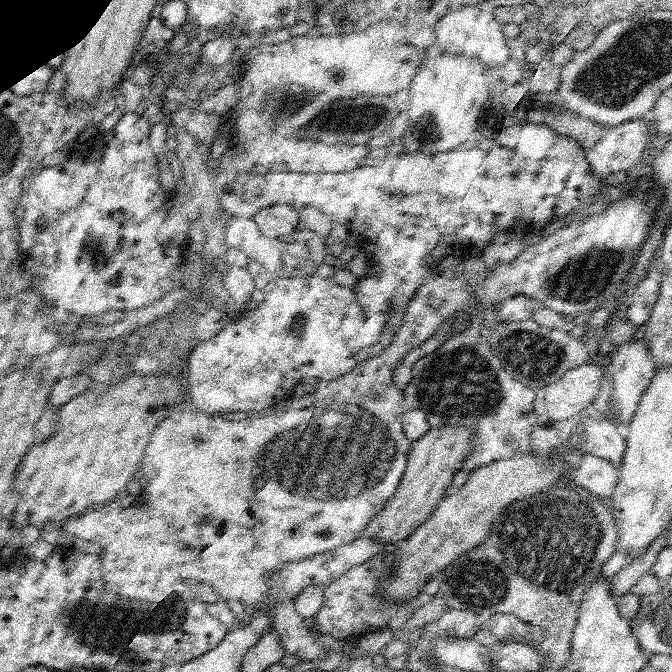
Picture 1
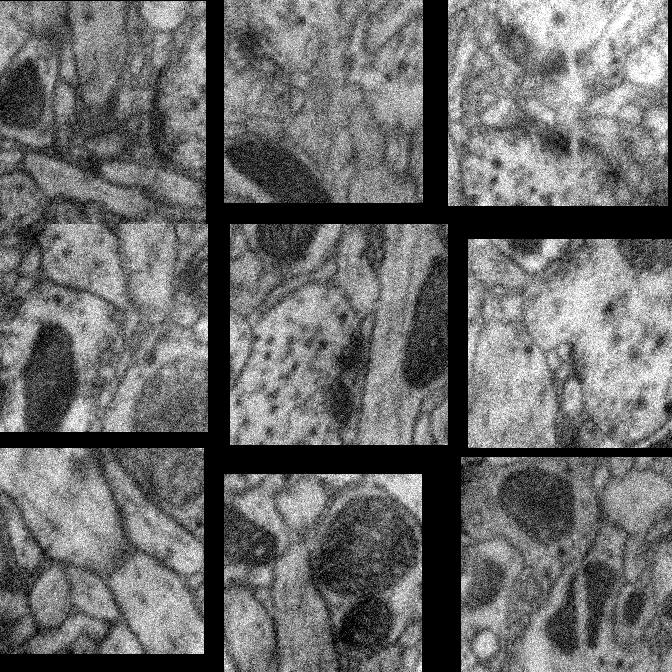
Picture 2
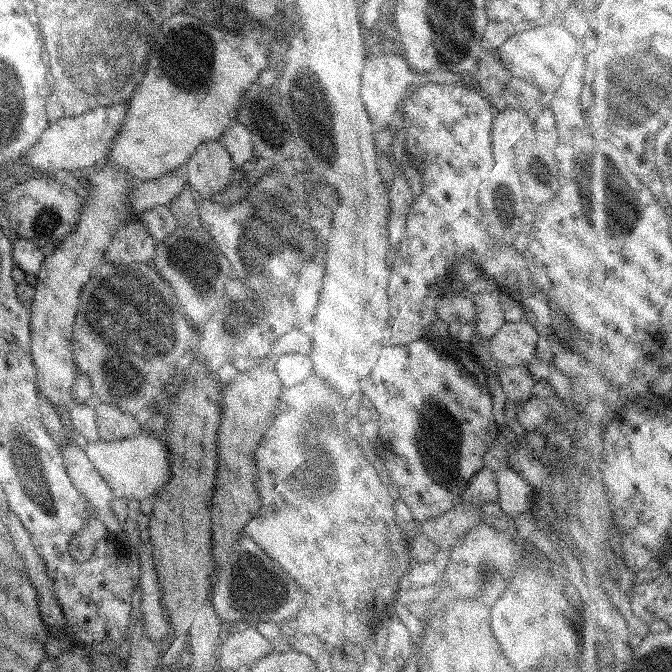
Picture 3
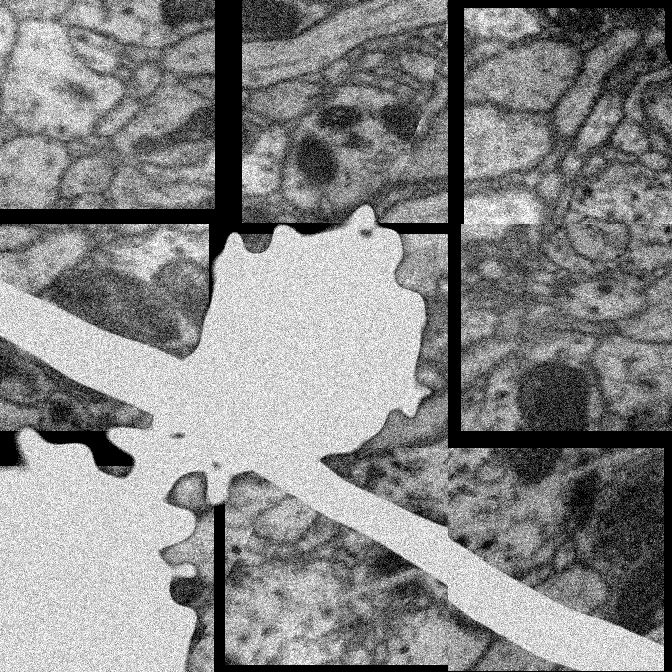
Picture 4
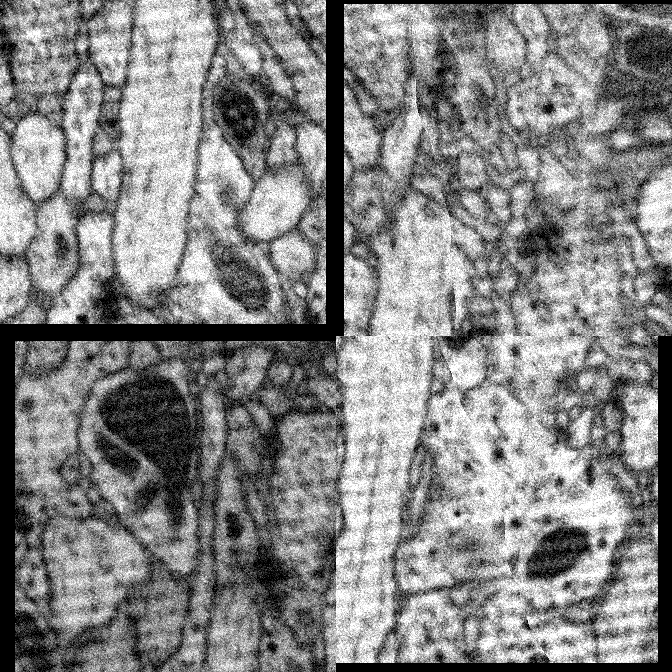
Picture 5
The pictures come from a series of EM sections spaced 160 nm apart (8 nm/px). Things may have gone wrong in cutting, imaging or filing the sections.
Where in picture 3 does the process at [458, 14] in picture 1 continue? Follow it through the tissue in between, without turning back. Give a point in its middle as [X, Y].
[543, 56]

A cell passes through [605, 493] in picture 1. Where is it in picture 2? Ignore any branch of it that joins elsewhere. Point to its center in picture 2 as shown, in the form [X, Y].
[122, 649]

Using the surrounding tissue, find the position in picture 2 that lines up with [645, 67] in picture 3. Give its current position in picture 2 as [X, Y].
[533, 493]

